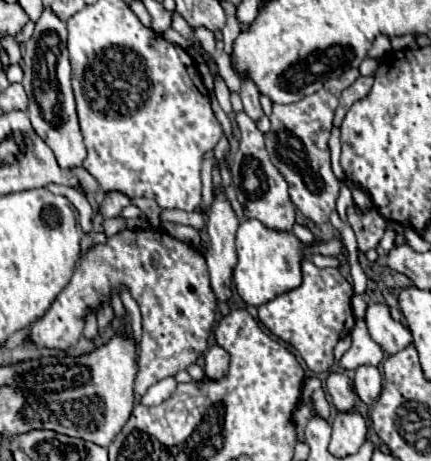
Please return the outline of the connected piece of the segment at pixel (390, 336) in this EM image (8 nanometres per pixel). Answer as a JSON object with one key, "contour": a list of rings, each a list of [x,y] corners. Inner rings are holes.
{"contour":[[[370,302],[366,308],[366,324],[370,336],[386,350],[386,354],[396,354],[412,342],[410,330],[390,316],[386,304]]]}

